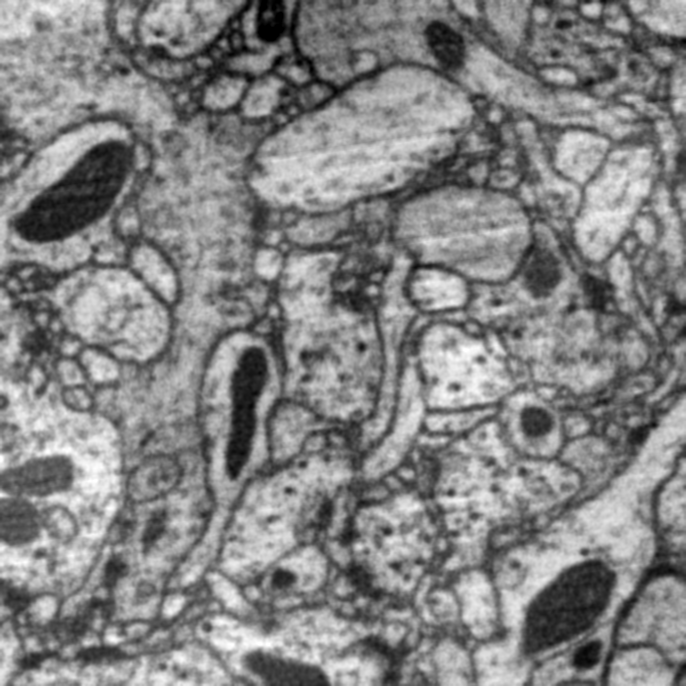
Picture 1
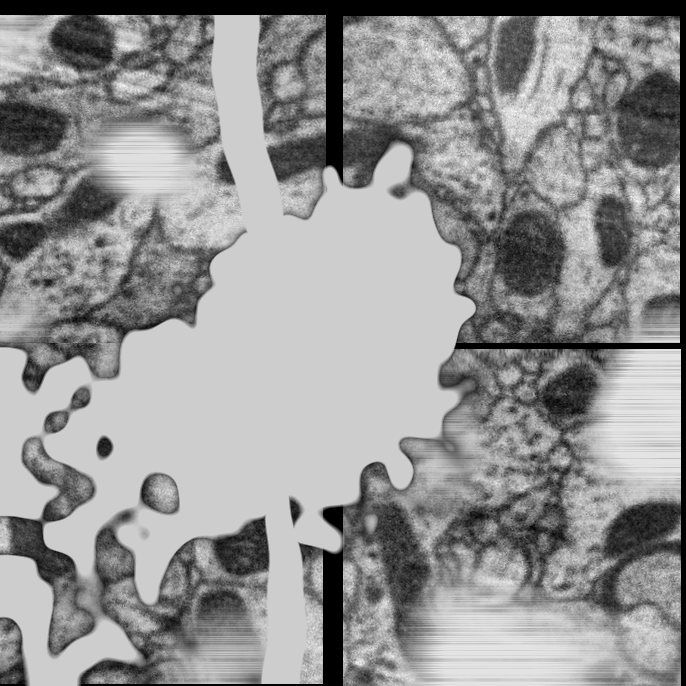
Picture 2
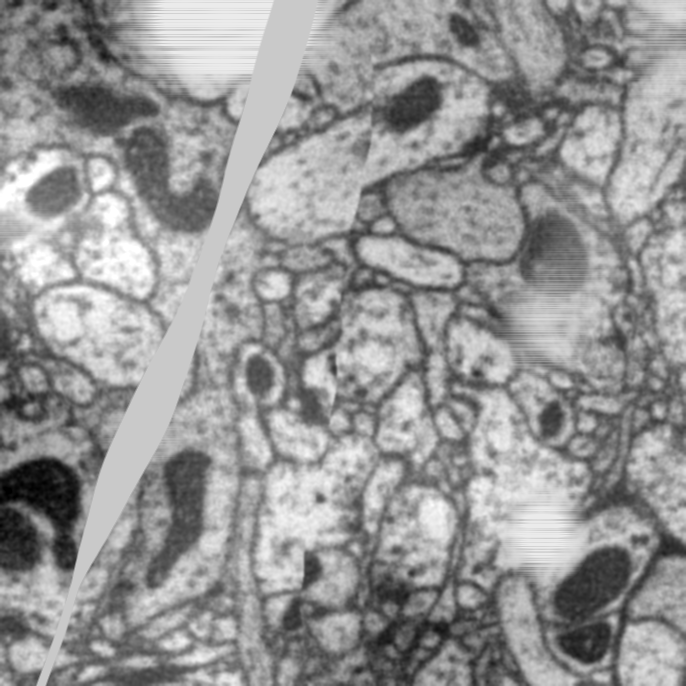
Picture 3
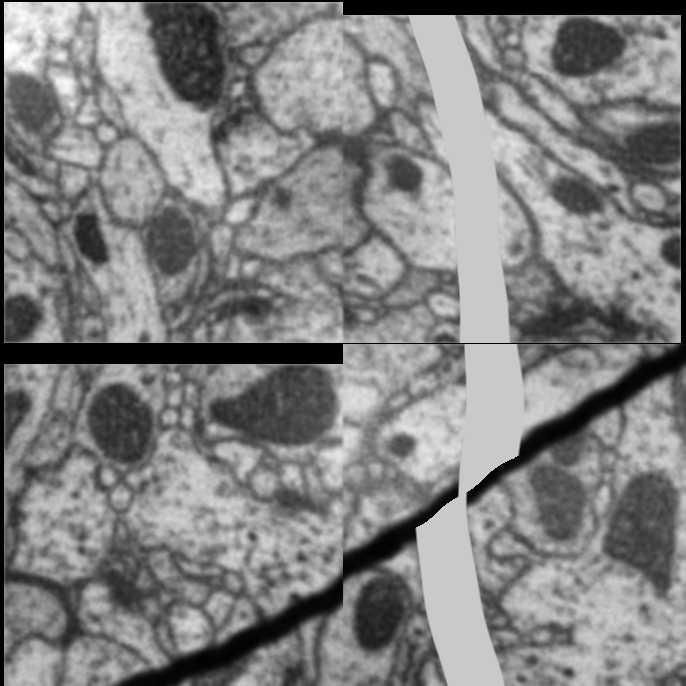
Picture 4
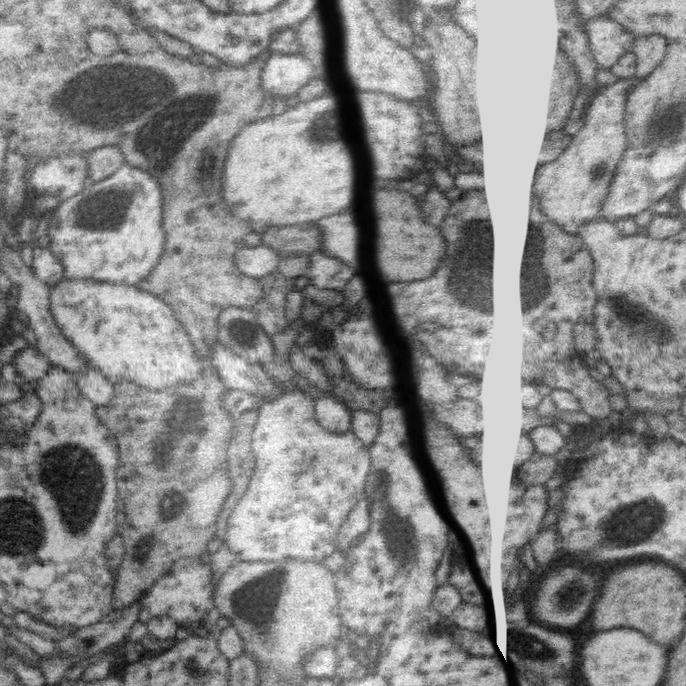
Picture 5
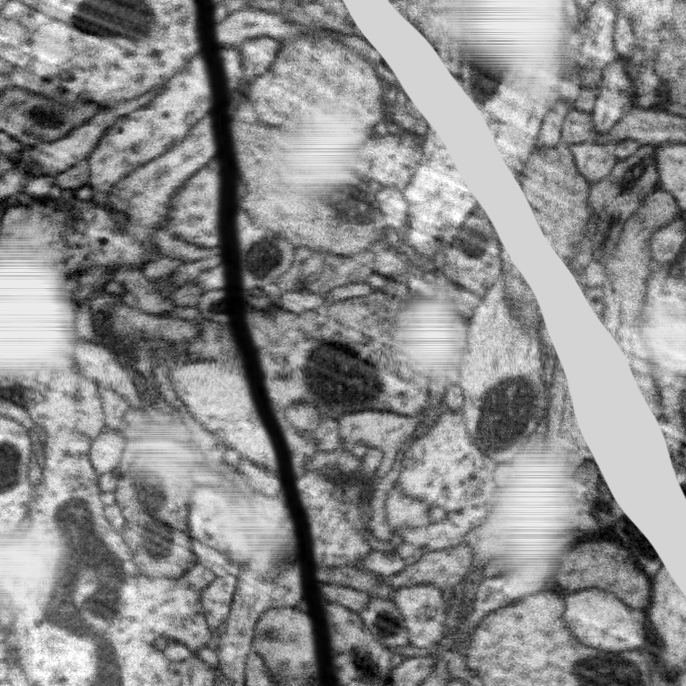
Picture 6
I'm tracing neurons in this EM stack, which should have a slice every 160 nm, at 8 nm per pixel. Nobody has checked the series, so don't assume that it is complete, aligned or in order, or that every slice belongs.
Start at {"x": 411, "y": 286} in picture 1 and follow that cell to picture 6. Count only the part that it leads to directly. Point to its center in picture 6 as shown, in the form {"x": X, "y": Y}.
{"x": 249, "y": 258}

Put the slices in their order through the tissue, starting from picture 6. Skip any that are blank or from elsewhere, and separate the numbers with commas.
6, 4, 2, 5, 3, 1

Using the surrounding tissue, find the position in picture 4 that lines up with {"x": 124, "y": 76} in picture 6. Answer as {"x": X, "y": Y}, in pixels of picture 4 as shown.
{"x": 597, "y": 100}

